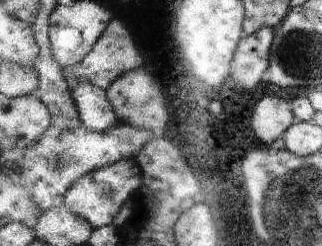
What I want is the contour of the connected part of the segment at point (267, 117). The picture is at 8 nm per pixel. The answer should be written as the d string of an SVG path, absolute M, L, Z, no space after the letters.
M265 97L255 109L255 133L269 145L285 137L295 123L292 103L281 97Z

